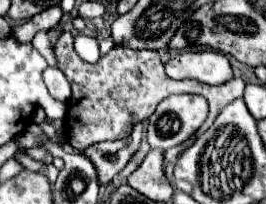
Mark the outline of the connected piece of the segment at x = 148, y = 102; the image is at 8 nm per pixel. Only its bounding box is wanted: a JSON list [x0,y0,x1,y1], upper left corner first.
[55,33,245,151]

